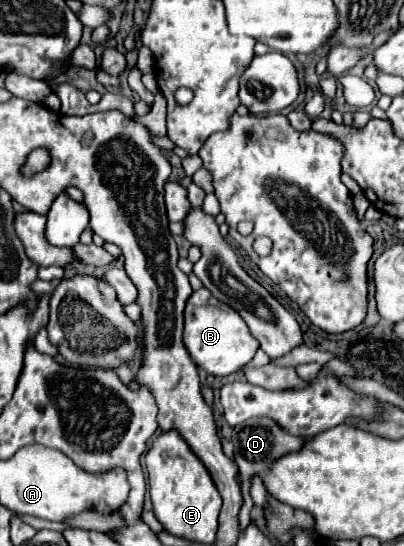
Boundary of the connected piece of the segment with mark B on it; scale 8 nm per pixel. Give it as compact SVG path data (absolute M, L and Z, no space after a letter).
M205 287L193 291L193 295L185 305L183 343L191 359L197 363L197 367L215 377L227 377L243 369L243 365L247 365L253 359L255 351L259 349L257 339L249 333L249 327L243 323L243 319L233 307L227 307L225 303L217 303L217 305L207 303Z

